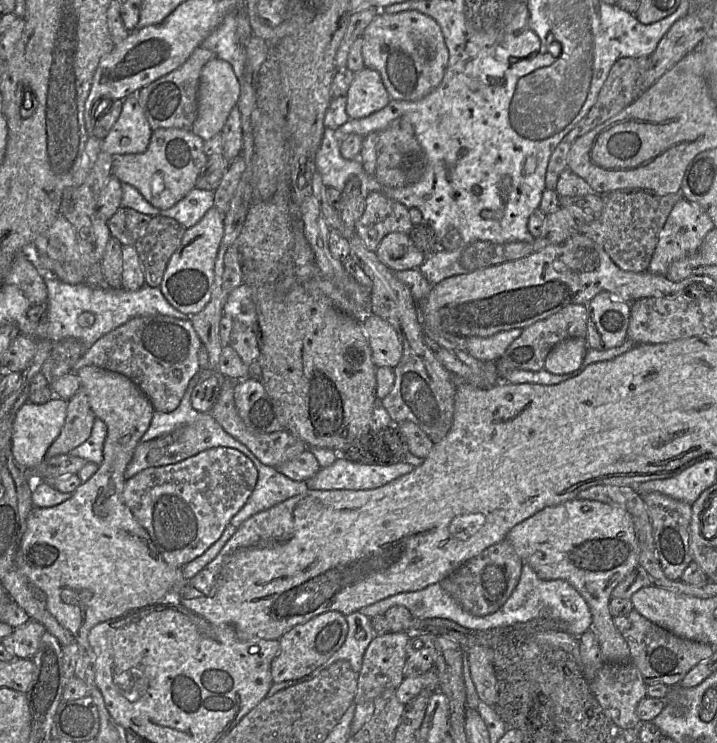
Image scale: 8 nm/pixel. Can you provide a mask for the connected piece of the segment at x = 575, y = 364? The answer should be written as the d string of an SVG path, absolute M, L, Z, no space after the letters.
M585 338L563 340L552 348L543 368L552 374L573 372L581 366L587 348Z

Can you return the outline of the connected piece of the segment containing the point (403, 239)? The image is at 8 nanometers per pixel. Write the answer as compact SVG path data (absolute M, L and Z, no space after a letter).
M398 232L386 235L375 254L392 271L418 269L426 259L426 254L412 243L407 234Z

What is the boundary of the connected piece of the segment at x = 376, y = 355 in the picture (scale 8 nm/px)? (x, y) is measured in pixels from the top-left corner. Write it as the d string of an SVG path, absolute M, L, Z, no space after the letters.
M370 314L362 323L375 366L395 368L403 355L403 346L395 329L375 314Z

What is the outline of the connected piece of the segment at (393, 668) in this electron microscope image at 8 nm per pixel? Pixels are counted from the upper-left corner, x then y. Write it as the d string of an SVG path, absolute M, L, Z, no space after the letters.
M405 632L377 635L367 647L359 672L354 702L373 701L386 690L396 689L404 679L406 647L410 635Z

